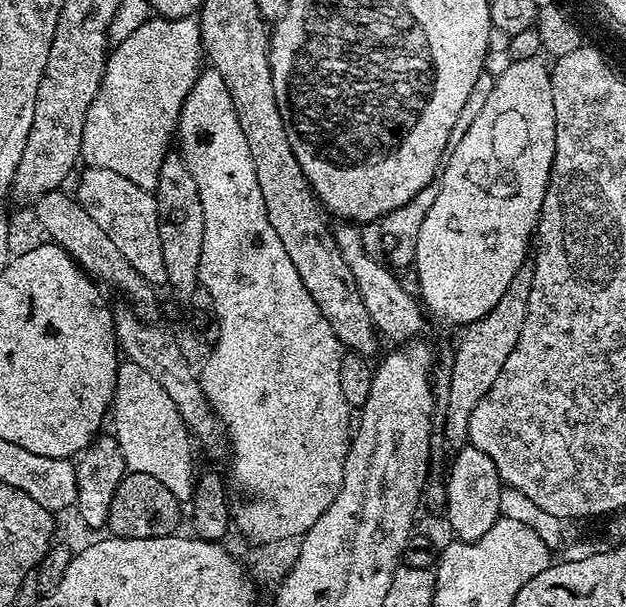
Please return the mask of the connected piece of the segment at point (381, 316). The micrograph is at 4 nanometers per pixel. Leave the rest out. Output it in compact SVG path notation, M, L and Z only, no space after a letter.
M341 222L338 225L333 228L333 237L339 246L339 254L343 254L343 262L347 262L348 268L351 269L351 275L355 278L355 286L359 286L359 294L363 298L363 304L367 306L367 314L371 314L373 327L384 339L386 336L389 340L409 342L420 337L417 335L424 330L427 316L418 297L414 293L413 297L393 277L395 272L392 267L384 263L381 265L375 257L369 256L368 250L365 249L365 240L361 237L362 229L356 223Z

